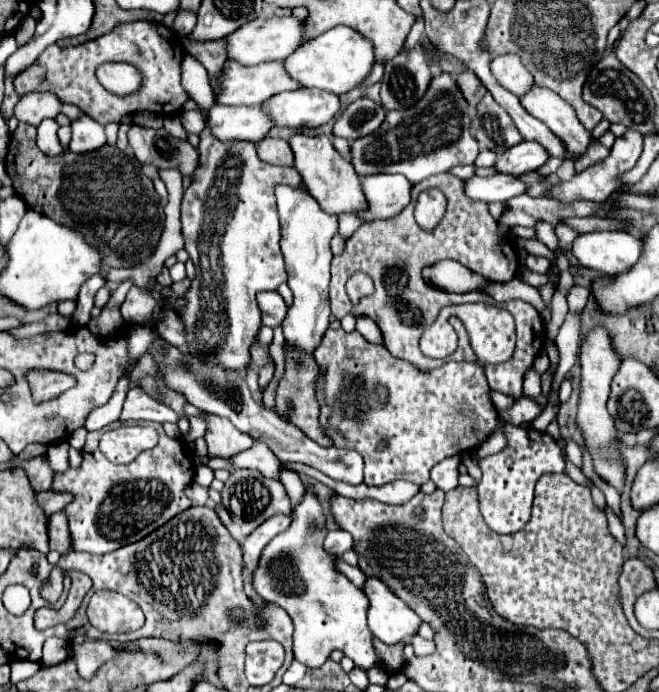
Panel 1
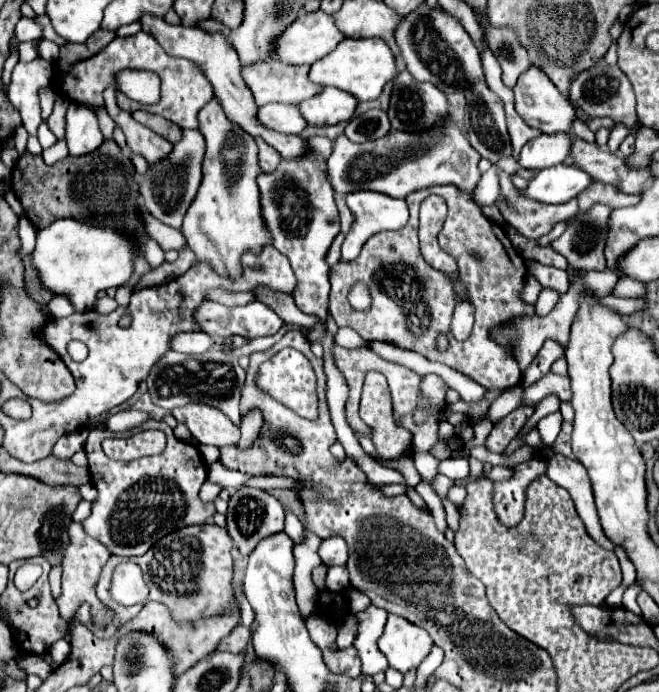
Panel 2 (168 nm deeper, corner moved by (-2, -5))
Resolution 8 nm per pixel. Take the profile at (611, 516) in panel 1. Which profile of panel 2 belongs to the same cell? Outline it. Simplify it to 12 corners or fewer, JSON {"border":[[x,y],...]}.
{"border":[[635,581],[625,591],[622,605],[641,616],[636,600],[643,591]]}

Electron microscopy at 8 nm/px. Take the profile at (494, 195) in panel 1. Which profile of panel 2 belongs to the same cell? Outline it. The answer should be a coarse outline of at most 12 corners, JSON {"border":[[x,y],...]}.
{"border":[[576,165],[540,171],[522,191],[544,203],[566,203],[594,183]]}

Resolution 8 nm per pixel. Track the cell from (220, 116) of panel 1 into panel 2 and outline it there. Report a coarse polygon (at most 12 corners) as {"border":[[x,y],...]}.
{"border":[[270,103],[258,119],[268,129],[300,135],[308,125],[298,105]]}

